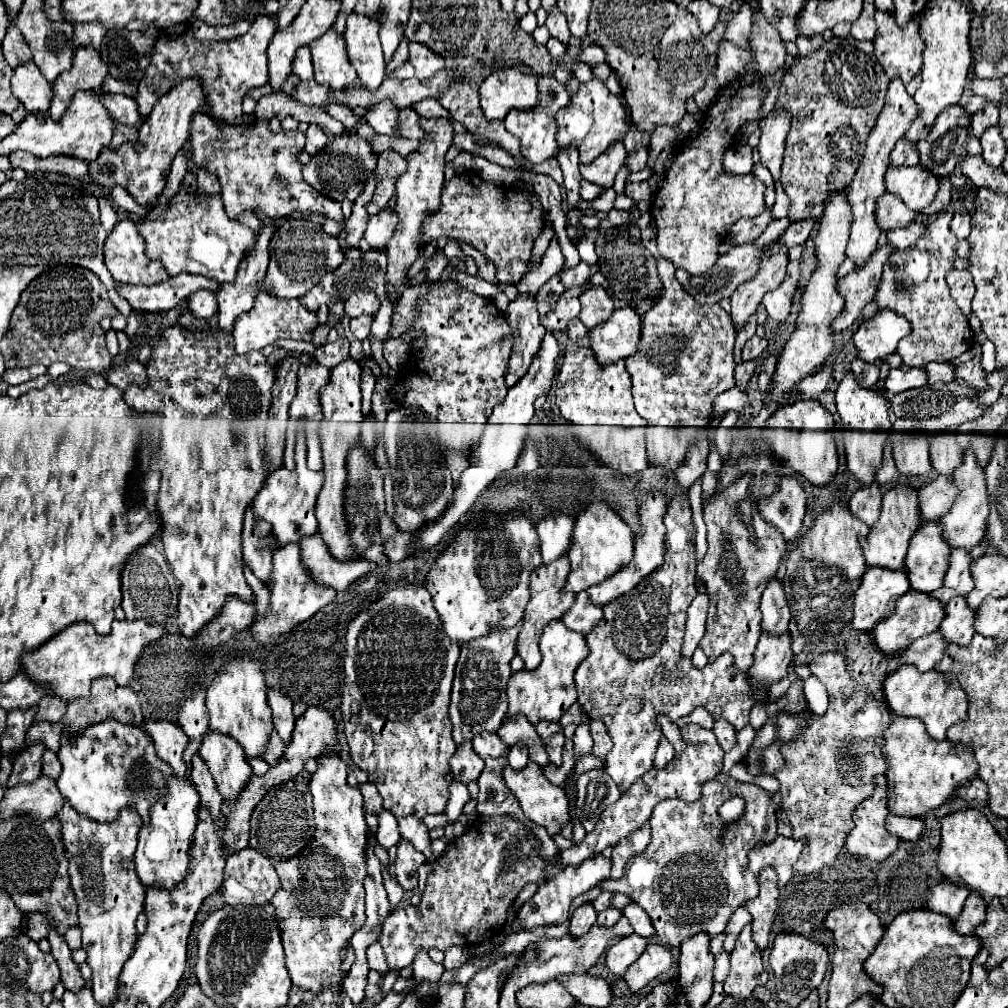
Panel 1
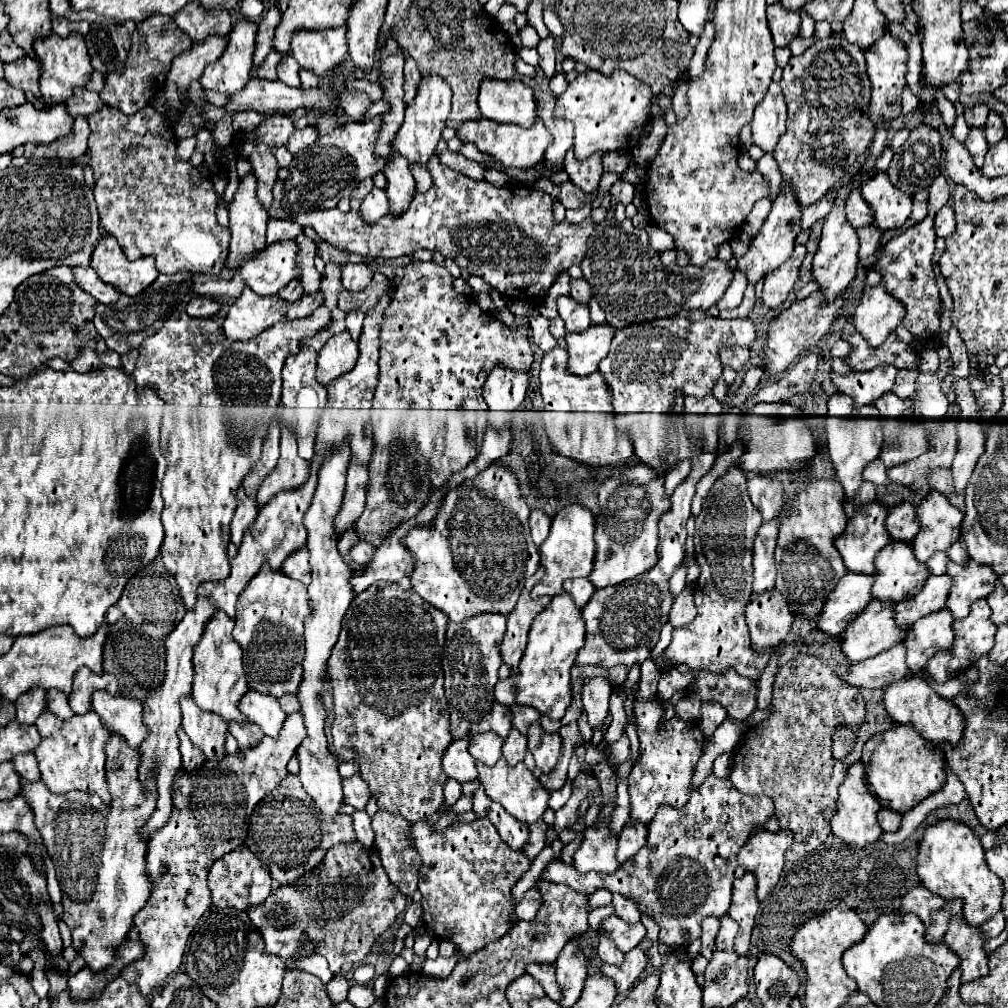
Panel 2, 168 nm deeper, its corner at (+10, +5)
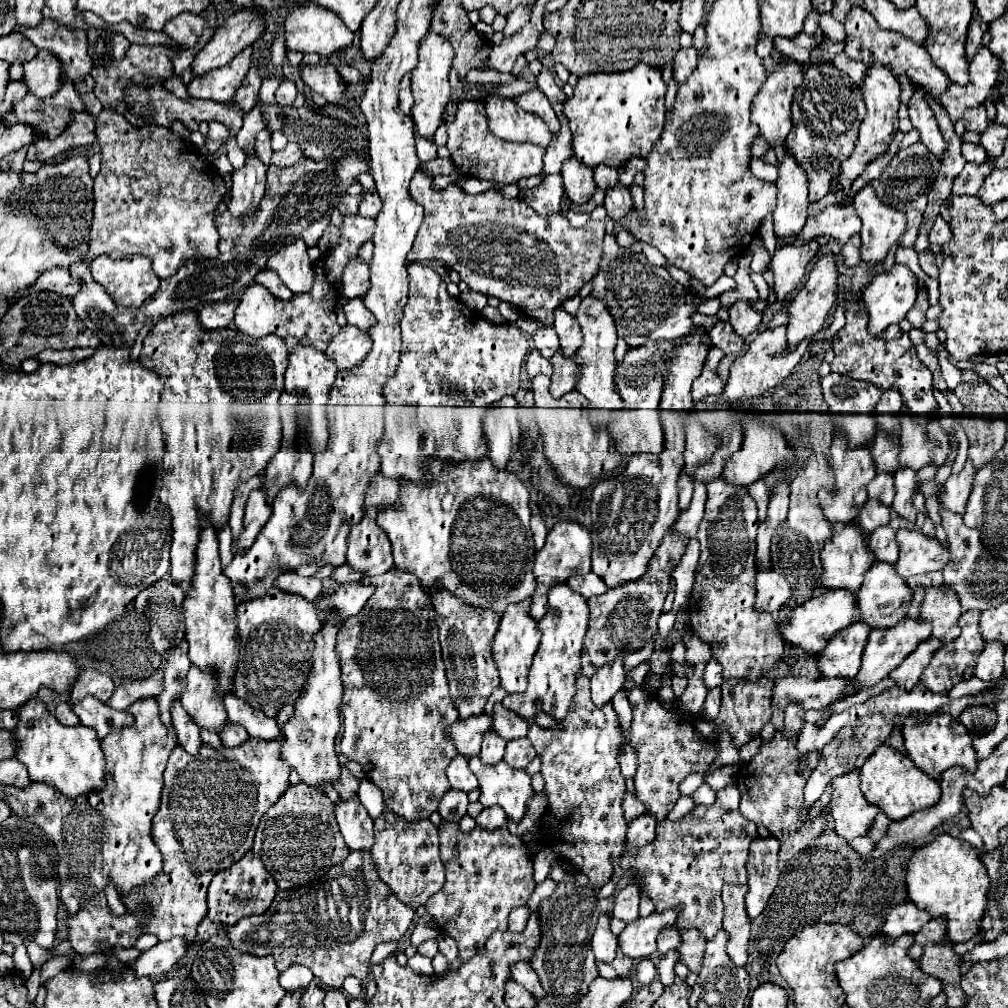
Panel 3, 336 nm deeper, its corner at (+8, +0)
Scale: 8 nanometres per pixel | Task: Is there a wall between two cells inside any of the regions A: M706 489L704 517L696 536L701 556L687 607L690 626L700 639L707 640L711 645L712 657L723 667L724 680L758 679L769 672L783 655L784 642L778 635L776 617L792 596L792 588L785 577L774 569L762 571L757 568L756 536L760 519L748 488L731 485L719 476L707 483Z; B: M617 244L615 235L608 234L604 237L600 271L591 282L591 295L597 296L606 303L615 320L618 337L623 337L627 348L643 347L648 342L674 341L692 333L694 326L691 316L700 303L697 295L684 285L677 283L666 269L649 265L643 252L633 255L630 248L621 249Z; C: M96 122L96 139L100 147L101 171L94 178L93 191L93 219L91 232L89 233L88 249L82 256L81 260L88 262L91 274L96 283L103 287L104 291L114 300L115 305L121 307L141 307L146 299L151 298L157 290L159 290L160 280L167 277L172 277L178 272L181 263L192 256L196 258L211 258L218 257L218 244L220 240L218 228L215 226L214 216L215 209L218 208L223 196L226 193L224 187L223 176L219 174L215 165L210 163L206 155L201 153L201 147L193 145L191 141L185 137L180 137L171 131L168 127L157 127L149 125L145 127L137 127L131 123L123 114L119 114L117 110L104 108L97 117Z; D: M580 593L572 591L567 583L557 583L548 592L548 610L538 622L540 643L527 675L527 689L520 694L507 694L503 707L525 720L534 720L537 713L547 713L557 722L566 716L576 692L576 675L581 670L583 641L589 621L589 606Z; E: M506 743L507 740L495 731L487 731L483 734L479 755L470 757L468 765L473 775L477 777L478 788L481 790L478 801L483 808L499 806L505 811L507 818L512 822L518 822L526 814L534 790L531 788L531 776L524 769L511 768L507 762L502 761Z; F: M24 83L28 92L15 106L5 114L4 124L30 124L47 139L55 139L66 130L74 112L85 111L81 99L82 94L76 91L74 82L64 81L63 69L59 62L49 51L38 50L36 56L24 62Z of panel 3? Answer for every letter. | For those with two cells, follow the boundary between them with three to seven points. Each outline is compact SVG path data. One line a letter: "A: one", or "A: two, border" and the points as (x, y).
A: two, border (758, 569), (755, 574), (754, 607), (760, 612), (770, 613), (775, 617)
B: one
C: two, border (89, 263), (100, 254), (112, 258), (142, 254), (150, 259), (151, 268), (159, 280)
D: one
E: two, border (479, 756), (487, 764), (495, 764), (501, 760)
F: two, border (65, 81), (51, 96), (40, 98), (27, 92)

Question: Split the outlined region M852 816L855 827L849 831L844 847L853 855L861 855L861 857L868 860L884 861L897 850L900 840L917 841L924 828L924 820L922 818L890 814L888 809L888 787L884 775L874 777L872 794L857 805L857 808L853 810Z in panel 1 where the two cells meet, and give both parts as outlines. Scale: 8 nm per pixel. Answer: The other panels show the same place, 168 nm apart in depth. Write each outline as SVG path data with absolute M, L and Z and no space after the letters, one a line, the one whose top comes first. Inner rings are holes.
M884 775L874 777L873 792L867 799L857 805L853 810L853 823L855 827L849 831L844 847L853 855L864 857L868 860L884 861L897 850L900 839L892 835L885 827L885 818L890 815L888 809L888 787Z
M890 814L885 818L885 827L889 833L897 835L900 840L913 842L921 836L924 820Z

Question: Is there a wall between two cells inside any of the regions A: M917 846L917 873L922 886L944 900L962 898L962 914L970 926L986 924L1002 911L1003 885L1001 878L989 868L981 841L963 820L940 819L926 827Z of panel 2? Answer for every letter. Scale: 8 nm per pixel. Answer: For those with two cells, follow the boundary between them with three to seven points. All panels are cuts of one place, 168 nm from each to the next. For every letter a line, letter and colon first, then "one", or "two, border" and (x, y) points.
A: one

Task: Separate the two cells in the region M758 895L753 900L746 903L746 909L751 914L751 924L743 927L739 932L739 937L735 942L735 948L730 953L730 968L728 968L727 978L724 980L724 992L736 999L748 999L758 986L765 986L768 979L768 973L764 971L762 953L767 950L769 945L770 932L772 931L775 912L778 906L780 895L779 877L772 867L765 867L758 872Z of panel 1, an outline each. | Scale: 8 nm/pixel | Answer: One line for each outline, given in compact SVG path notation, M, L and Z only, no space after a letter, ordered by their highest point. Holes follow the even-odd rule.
M765 867L758 872L758 895L746 903L746 909L751 914L752 938L760 951L767 950L770 932L772 931L775 912L780 895L779 877L772 867Z
M750 925L743 927L730 953L730 968L724 980L724 992L736 999L748 999L758 986L765 986L768 973L764 971L762 954L752 938Z

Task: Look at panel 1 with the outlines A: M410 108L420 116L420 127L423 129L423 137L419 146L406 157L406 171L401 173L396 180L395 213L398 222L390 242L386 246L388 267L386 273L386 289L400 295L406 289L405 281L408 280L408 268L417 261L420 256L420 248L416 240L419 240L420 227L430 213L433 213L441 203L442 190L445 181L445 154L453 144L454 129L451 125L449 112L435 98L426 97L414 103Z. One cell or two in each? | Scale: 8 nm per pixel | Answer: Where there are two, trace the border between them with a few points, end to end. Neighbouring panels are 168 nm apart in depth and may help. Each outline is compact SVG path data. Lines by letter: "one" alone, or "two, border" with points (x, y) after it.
A: two, border (448, 117), (433, 116), (431, 118), (420, 118)

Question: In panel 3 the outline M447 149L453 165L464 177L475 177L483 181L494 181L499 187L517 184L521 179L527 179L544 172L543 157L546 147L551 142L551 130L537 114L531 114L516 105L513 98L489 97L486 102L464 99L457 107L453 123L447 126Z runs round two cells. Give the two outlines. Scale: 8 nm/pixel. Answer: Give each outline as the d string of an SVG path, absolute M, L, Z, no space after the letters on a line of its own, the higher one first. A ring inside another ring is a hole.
M492 96L484 104L489 129L496 137L503 141L548 147L552 138L551 130L537 114L521 109L513 98Z
M464 99L457 107L457 113L453 123L447 126L448 141L447 149L451 155L453 165L464 177L475 177L483 181L494 181L499 187L504 185L517 184L521 179L527 179L536 175L541 175L544 172L543 157L546 147L534 145L533 143L515 143L503 141L496 137L491 129L489 129L488 118L486 114L485 104L481 101Z

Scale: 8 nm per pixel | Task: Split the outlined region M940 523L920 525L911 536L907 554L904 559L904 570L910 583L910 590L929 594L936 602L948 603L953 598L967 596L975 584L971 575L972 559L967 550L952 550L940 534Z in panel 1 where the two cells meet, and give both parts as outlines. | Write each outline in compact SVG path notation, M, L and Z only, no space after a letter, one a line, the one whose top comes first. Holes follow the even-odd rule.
M939 522L920 525L911 536L904 570L912 591L931 594L943 586L952 549L944 542L940 528Z
M952 550L943 586L929 594L929 597L946 604L953 598L967 596L975 587L970 570L971 562L967 550Z

